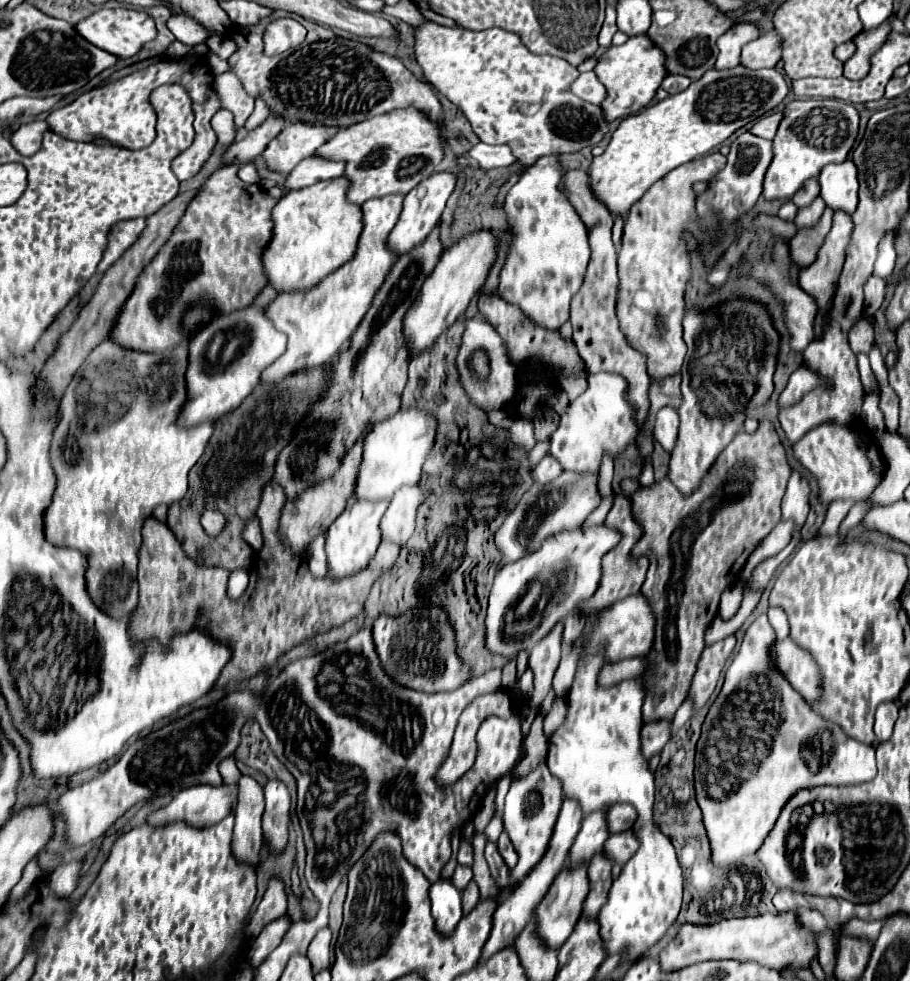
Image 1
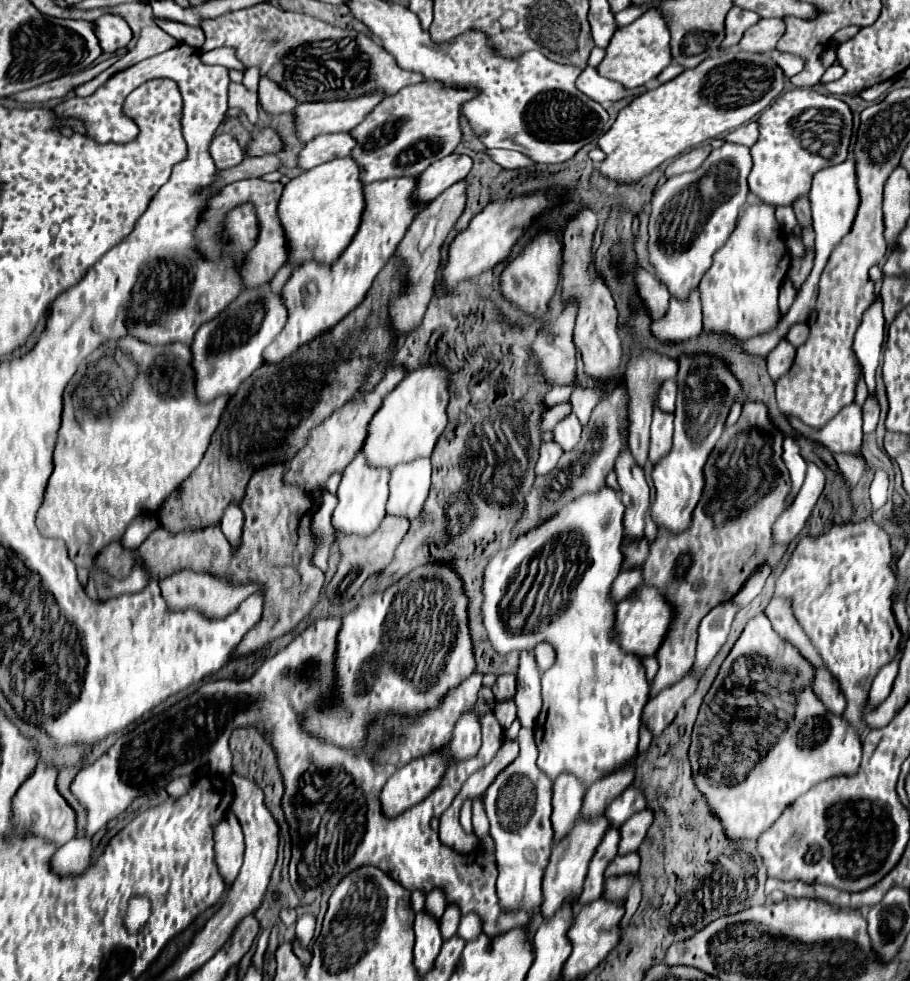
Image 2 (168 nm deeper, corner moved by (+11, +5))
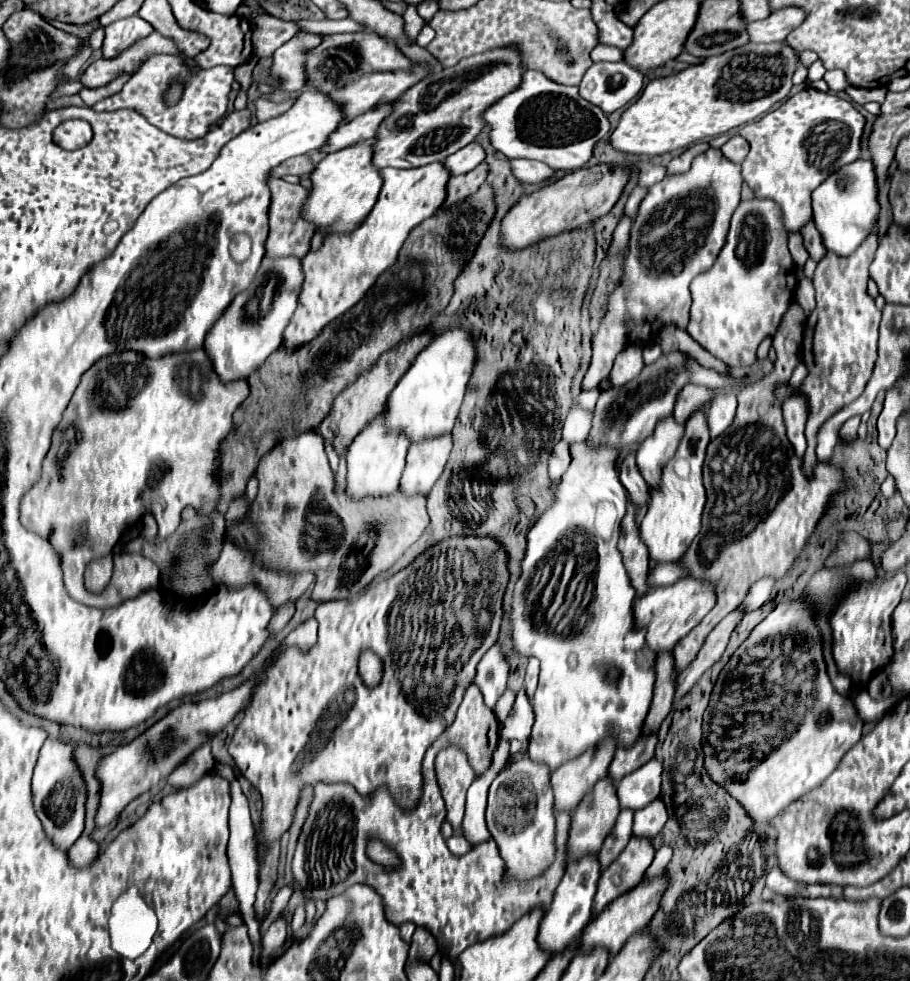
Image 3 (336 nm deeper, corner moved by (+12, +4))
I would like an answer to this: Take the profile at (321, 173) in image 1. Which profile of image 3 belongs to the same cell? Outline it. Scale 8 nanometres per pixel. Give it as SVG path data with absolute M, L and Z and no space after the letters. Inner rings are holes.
M393 103L389 105L381 105L373 111L367 111L359 117L355 117L351 123L343 123L341 129L335 129L333 131L333 137L329 137L329 141L319 149L323 153L335 153L343 147L351 147L351 145L357 145L361 141L367 141L375 135L379 123L391 113L393 109Z

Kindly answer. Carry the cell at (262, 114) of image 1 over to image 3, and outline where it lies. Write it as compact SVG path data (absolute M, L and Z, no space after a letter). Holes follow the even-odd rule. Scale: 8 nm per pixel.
M261 15L253 23L253 53L257 59L271 57L275 49L287 43L299 29L293 21L281 21L277 17Z

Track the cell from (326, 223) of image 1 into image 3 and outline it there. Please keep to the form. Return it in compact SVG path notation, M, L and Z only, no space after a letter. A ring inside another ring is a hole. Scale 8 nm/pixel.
M373 139L357 143L353 147L329 153L311 173L311 189L303 203L303 217L315 225L321 233L351 233L357 229L369 211L373 209L381 191L381 175L371 165Z

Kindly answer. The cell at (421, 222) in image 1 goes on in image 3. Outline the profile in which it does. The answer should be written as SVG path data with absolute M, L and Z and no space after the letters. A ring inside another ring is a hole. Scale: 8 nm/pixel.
M469 143L467 147L459 149L457 153L449 155L445 161L445 169L449 169L449 175L463 175L475 169L479 163L483 163L485 151L477 143Z

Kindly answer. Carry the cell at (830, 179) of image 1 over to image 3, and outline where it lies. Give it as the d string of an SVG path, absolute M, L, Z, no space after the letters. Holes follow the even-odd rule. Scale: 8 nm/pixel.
M857 159L841 167L813 191L813 221L823 237L823 245L837 255L851 255L871 231L871 225L879 215L877 207L879 203L873 163Z

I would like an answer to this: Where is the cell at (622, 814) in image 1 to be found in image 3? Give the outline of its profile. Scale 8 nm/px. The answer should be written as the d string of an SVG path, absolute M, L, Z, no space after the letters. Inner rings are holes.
M651 759L643 767L639 767L635 773L627 775L625 781L617 783L617 797L621 809L643 809L653 799L659 797L659 785L661 785L661 763L657 759Z

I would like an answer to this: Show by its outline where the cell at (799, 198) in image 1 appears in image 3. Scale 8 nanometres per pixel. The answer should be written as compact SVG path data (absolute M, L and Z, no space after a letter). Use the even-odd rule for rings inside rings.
M809 221L807 225L805 225L805 229L801 229L801 235L803 235L803 239L805 239L805 249L809 251L809 255L815 259L815 261L819 261L823 255L825 255L825 245L823 245L823 241L821 241L821 235L819 235L819 231L815 229L815 223L813 221Z

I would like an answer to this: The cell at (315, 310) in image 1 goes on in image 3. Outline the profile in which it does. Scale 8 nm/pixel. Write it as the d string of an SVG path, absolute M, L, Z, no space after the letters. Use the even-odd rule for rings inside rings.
M431 163L417 169L383 169L383 189L369 217L349 235L329 235L323 239L321 249L309 251L303 257L303 285L297 299L297 311L293 313L285 333L283 345L293 351L299 345L311 341L321 329L335 317L351 309L375 283L375 279L389 269L397 253L407 239L409 231L421 221L429 219L445 201L445 187L449 173L443 163Z

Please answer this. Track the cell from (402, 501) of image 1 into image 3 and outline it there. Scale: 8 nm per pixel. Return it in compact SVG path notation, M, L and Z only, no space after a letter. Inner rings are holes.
M441 435L435 439L425 439L417 445L409 447L407 453L407 465L401 477L401 491L409 495L427 495L439 475L443 473L443 467L449 459L451 451L451 435Z

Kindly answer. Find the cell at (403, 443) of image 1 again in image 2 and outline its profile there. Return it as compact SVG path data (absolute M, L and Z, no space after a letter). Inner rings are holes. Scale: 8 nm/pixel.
M440 364L424 366L406 376L402 384L398 384L382 402L380 410L374 414L368 438L362 446L368 464L394 468L400 462L414 460L418 456L430 456L434 444L442 430L446 428L448 416L448 388L450 388L450 372Z

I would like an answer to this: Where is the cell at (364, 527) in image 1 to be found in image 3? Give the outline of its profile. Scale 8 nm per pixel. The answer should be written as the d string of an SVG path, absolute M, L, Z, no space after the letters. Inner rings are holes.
M381 417L371 421L347 449L347 489L345 489L347 497L355 503L373 497L389 497L399 487L407 449L409 441L405 439L405 435L389 433Z

